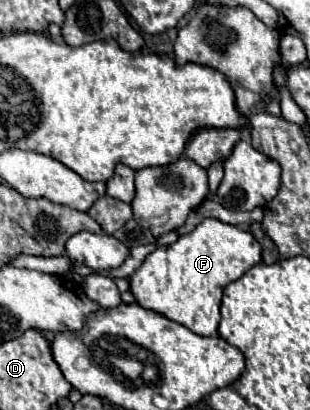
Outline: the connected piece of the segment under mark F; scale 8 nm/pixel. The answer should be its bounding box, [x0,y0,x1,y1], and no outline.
[130,218,262,336]

